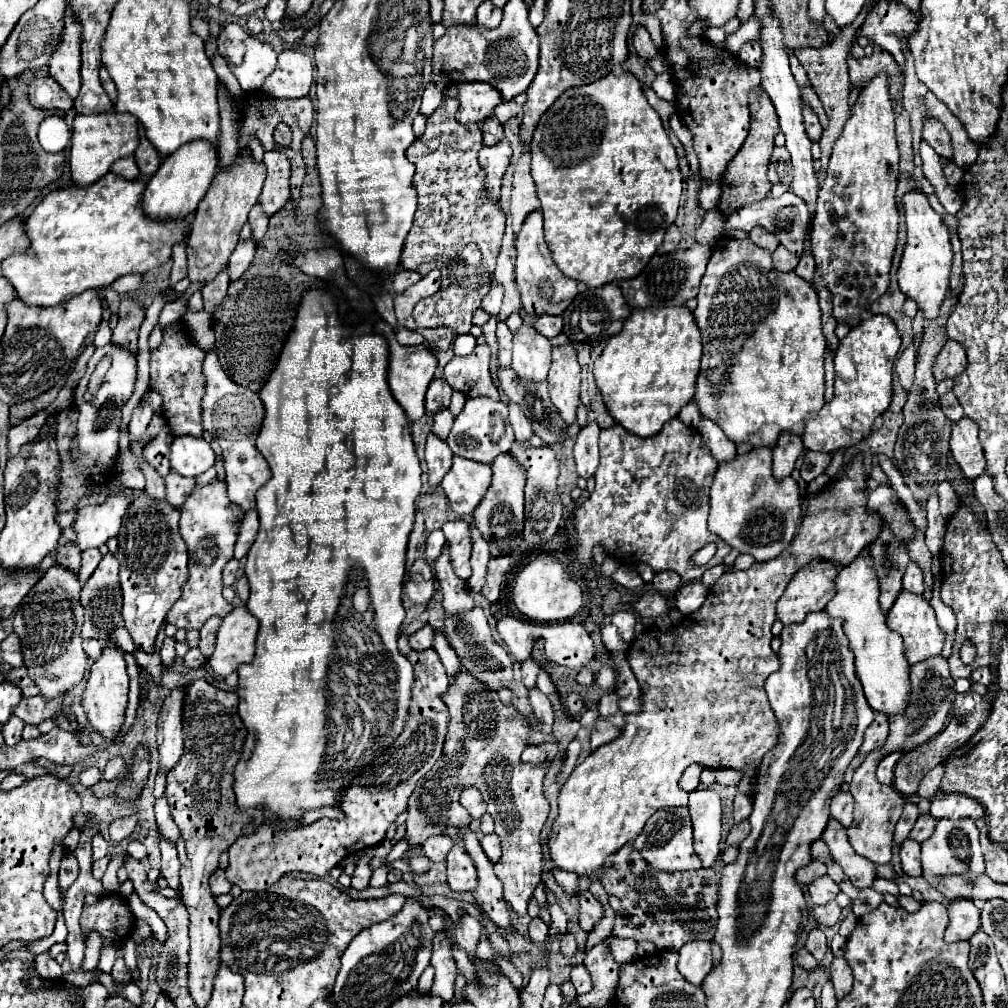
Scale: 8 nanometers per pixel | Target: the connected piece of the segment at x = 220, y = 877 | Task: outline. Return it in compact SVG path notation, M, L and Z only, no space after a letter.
M222 869L214 871L212 877L210 877L210 889L214 895L224 895L224 893L230 893L232 889L232 883L226 879L226 873Z

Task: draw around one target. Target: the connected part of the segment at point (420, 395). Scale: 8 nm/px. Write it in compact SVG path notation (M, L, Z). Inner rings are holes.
M376 321L376 331L382 333L388 339L388 345L390 345L390 367L388 367L390 391L392 391L394 399L406 411L408 419L410 421L418 421L420 417L424 417L424 395L426 395L426 389L428 389L430 381L434 379L434 371L436 371L438 359L434 355L434 351L430 347L426 347L426 345L416 345L416 347L400 345L396 341L392 329L384 321Z

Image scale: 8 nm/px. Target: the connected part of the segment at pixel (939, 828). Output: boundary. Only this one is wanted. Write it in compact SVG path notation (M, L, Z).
M938 819L934 835L922 843L922 877L932 887L938 887L938 877L946 875L968 875L968 879L984 875L984 855L978 843L978 829L974 821Z

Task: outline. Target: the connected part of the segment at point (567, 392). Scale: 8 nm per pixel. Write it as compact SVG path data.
M564 333L552 339L552 367L548 373L548 387L554 407L570 427L576 421L580 405L580 365L576 359L576 349Z

